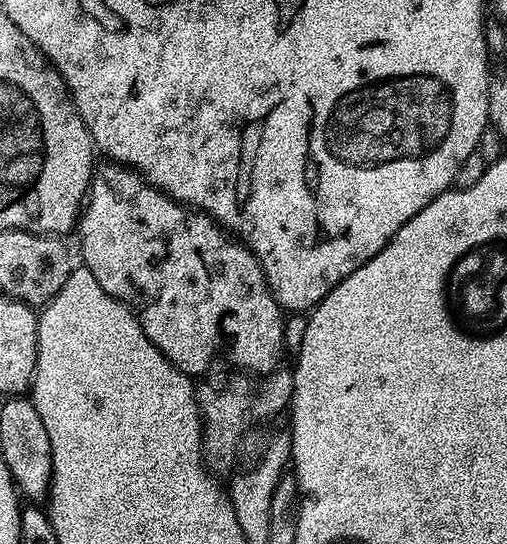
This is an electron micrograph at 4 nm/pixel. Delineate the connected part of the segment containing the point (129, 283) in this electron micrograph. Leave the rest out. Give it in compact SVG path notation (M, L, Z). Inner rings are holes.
M105 161L94 170L93 173L93 182L89 184L89 193L87 196L87 202L84 204L80 220L75 228L75 235L78 235L81 238L81 259L80 262L83 264L86 269L91 272L91 274L95 277L95 281L99 281L99 285L103 285L103 289L110 295L111 297L115 297L120 301L120 303L131 305L132 310L135 312L138 321L141 323L141 328L143 329L143 333L147 333L147 337L153 342L155 345L155 349L159 349L159 353L163 353L163 357L167 357L167 361L171 361L171 365L175 365L182 373L188 375L190 377L198 377L197 375L201 375L205 370L208 369L209 366L212 365L213 362L216 361L217 358L222 355L223 358L226 359L227 362L230 363L231 366L237 367L233 369L240 369L245 373L252 373L257 377L264 377L269 374L270 371L274 370L278 366L277 358L280 357L281 353L283 354L283 344L284 344L284 329L286 316L283 314L283 308L277 304L275 301L275 297L269 291L269 286L267 285L267 281L265 280L265 274L263 273L263 269L259 265L259 261L254 255L252 255L249 251L249 248L245 246L244 243L241 242L240 239L229 234L228 231L225 230L224 227L218 225L210 215L203 215L200 211L194 211L185 206L183 203L177 203L174 201L170 195L164 195L162 191L159 189L155 189L151 186L151 184L145 182L144 179L141 178L140 175L137 174L136 171L123 167L119 163L114 163L112 161Z

